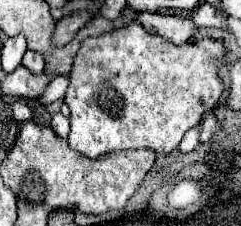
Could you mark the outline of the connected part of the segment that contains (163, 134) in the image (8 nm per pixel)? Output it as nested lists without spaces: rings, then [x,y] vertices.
[[[136,20],[118,30],[86,38],[74,58],[70,86],[66,90],[66,104],[72,112],[68,134],[70,146],[88,158],[128,148],[152,148],[158,154],[170,154],[178,148],[184,134],[198,124],[202,114],[218,104],[224,92],[218,64],[224,62],[224,52],[224,44],[212,38],[176,46],[160,36],[148,34]]]

